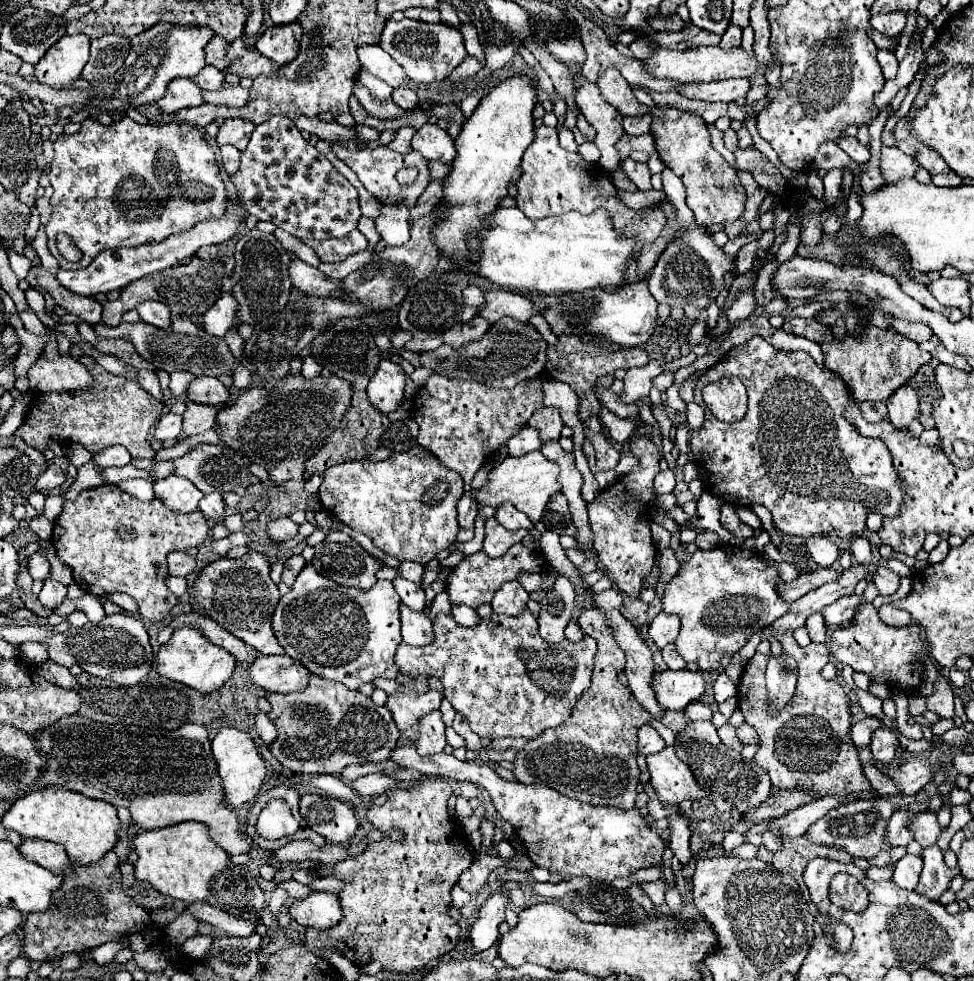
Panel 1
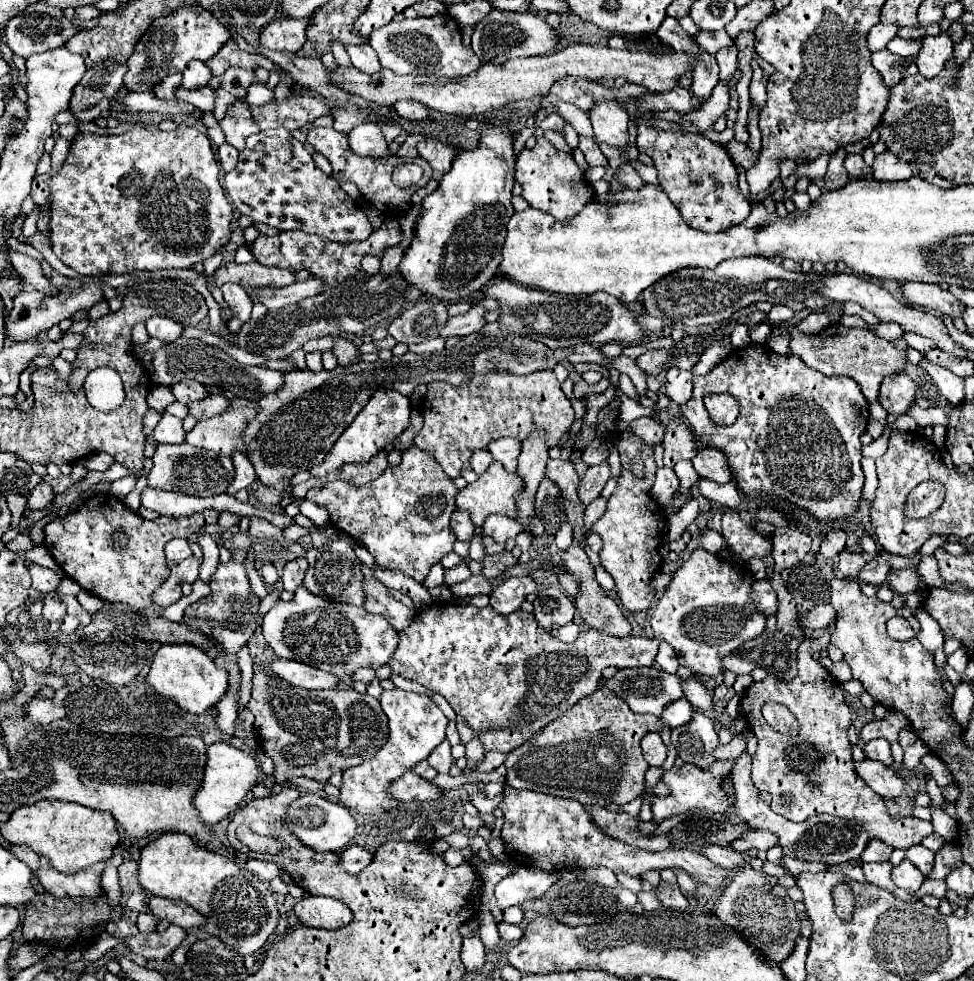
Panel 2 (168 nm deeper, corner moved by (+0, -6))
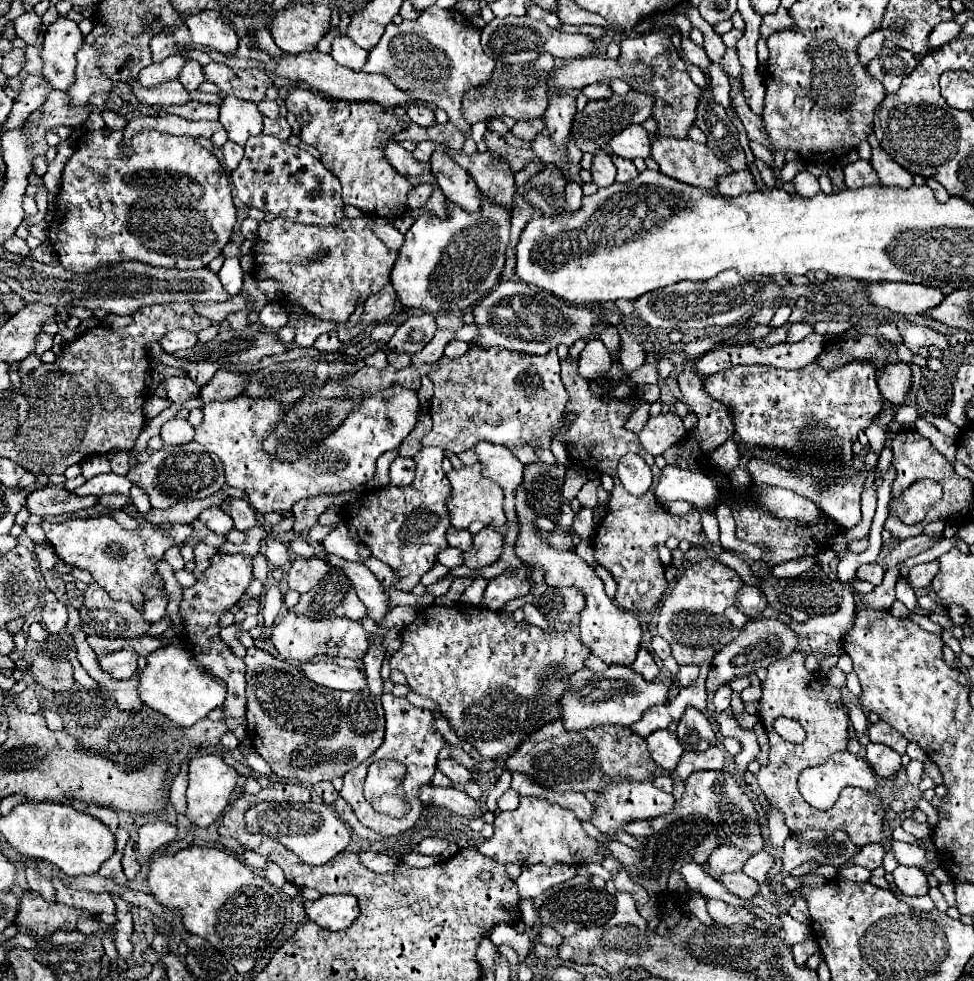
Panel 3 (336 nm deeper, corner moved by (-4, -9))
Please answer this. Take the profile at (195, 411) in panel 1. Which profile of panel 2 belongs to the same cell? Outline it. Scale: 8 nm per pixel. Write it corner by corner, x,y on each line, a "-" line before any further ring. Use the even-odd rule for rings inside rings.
210,394
208,398
204,398
204,402
190,402
188,414
194,416
196,420
204,420
204,418
214,418
214,416
224,414
228,406
230,402
224,394

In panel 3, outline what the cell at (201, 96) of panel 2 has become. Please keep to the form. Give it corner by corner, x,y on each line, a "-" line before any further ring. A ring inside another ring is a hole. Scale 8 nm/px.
128,81
130,89
144,105
184,105
190,99
190,93
180,85
180,81
166,81
164,85
156,85
156,89
144,89
138,81

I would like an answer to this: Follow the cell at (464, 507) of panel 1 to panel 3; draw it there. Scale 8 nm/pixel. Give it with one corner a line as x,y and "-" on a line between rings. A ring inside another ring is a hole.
450,527
448,533
446,533
446,537
448,537
448,545
450,545
450,547
458,547
458,549
462,549
462,551
466,551
466,549
472,547
472,533
470,533
470,531

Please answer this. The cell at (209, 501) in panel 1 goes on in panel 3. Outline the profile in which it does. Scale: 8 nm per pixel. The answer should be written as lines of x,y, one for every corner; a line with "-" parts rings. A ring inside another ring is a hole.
208,507
208,509
204,509
204,511
198,515
198,519
200,519
212,533
216,533
216,535
226,535
228,531
234,527
232,517
226,515
220,507

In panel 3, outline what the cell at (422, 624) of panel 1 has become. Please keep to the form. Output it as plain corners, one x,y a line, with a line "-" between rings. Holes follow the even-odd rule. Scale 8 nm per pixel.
324,551
324,557
334,567
342,569
342,573
352,581
352,587
356,589
360,601
366,605
368,617
374,619
376,623
380,623
390,613
390,605
388,605
388,595
384,593
378,579
372,575
372,571
364,563
346,561
346,559
342,559
338,555
332,555
328,551

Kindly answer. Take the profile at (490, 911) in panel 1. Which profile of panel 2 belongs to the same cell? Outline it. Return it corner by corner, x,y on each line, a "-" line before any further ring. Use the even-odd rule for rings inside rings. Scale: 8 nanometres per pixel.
520,868
496,884
496,906
500,912
504,912
514,904
522,904
530,898
540,898
556,880
558,872
544,872
540,868

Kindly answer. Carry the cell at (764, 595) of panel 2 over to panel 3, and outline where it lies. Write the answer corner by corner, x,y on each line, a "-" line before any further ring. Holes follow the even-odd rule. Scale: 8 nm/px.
744,585
740,589
740,593
736,593
736,609
740,609
742,613
746,613
748,617
756,617
758,613
762,613
762,609
768,605
766,595
762,593
762,589
752,587
752,585

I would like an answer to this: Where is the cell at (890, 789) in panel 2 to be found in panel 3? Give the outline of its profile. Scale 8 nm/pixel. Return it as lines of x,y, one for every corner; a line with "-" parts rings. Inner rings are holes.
848,751
844,753
834,753
828,761
824,761
822,765
816,765
816,767
810,767
810,769
804,769
800,779
798,779
798,789
802,793
802,797
814,807
814,809
820,809
820,811
828,811
832,809
832,805
836,803
836,797
840,793
840,789
848,787
848,785
854,785
854,787
862,787
862,789
868,789
868,791
876,791
876,787
880,785
880,781
876,779
876,775
872,773
872,769
866,765
866,761
860,757
860,755
852,755

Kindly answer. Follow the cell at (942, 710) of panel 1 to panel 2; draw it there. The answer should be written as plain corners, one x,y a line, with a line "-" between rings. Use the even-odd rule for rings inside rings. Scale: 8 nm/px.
918,608
914,612
914,616
920,622
920,632
916,634
916,638
920,640
920,644
926,650
930,650
934,654
940,646
944,646
944,636
942,636
942,630
940,630
938,622
932,616
928,616
922,608

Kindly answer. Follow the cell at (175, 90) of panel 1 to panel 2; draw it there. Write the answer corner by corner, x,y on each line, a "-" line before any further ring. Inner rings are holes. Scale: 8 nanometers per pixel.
172,74
164,78
156,88
154,94
162,100
176,100
176,90
182,86
182,74

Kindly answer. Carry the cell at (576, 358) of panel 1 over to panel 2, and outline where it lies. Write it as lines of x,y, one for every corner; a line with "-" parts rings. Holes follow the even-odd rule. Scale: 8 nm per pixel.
674,348
674,350
648,350
648,352
644,352
642,356
636,358
636,366
640,366
646,374
656,376
656,374
662,370
662,364
664,364
674,352
676,352
676,348

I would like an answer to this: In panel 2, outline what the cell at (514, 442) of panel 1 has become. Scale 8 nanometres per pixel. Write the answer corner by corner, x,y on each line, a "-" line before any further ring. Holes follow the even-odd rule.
498,438
488,446
488,452
494,456
494,460
502,462
508,472
516,470
520,450
522,450
522,442
516,438

